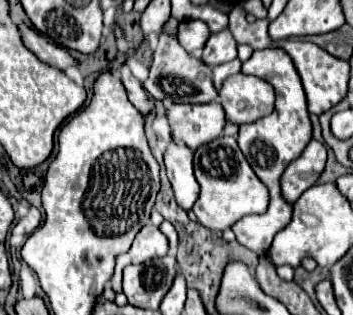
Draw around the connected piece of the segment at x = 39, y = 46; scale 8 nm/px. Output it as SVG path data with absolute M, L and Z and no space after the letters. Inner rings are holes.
M19 25L19 31L23 35L25 47L31 49L43 63L57 67L61 71L65 71L71 65L77 65L77 61L73 59L68 50L59 47L57 43L53 43L49 37L41 35L39 31L35 31L27 25Z

